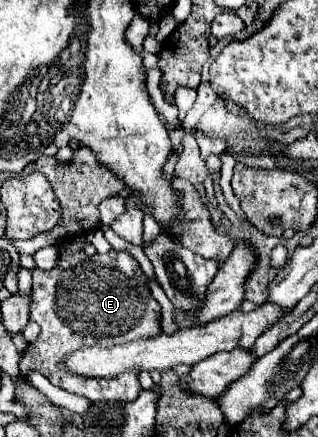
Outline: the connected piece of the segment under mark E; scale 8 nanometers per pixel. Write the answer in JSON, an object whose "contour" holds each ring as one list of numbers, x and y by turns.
{"contour":[[83,250,75,254,63,252,53,270,33,270,31,298,29,318,41,326,41,334,23,352,19,362,21,372,37,370,47,376,51,384,85,396,91,402,131,402,139,396,139,372,127,372,113,380,91,380,71,376,59,366,59,360,63,360,67,352,83,346,111,346,131,342,135,338,159,336,161,306,151,296,147,276,129,252,109,250,107,254,95,256,87,256]]}

